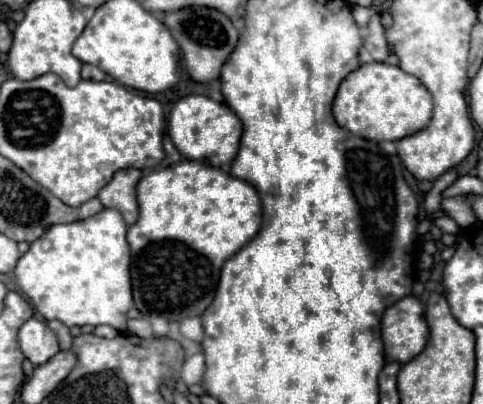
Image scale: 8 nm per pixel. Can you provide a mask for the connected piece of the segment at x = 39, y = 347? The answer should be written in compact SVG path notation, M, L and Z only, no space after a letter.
M31 317L29 321L25 321L21 325L17 339L19 339L19 347L21 347L23 355L33 365L41 365L41 363L49 361L59 351L57 335L47 327L45 321L35 319L35 317Z

